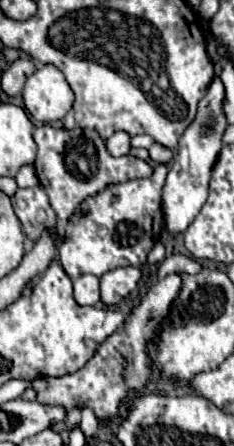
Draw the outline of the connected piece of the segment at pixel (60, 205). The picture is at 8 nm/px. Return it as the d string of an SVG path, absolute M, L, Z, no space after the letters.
M39 125L33 131L33 139L39 147L37 159L33 163L37 177L47 191L51 207L61 223L65 223L77 211L77 205L81 205L85 197L99 193L101 189L105 189L105 185L153 175L153 167L147 161L141 161L131 155L109 157L105 141L89 129L67 131L63 127L55 129L51 125Z

